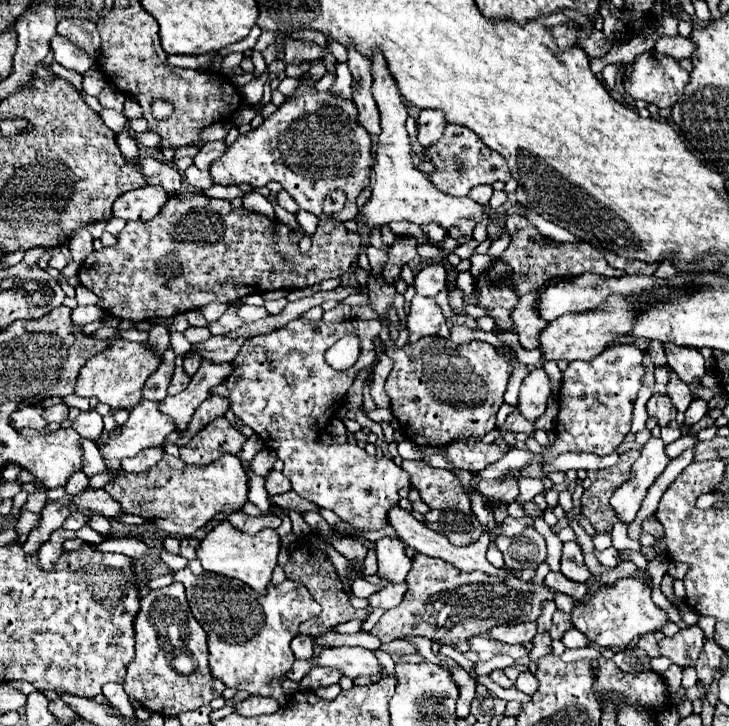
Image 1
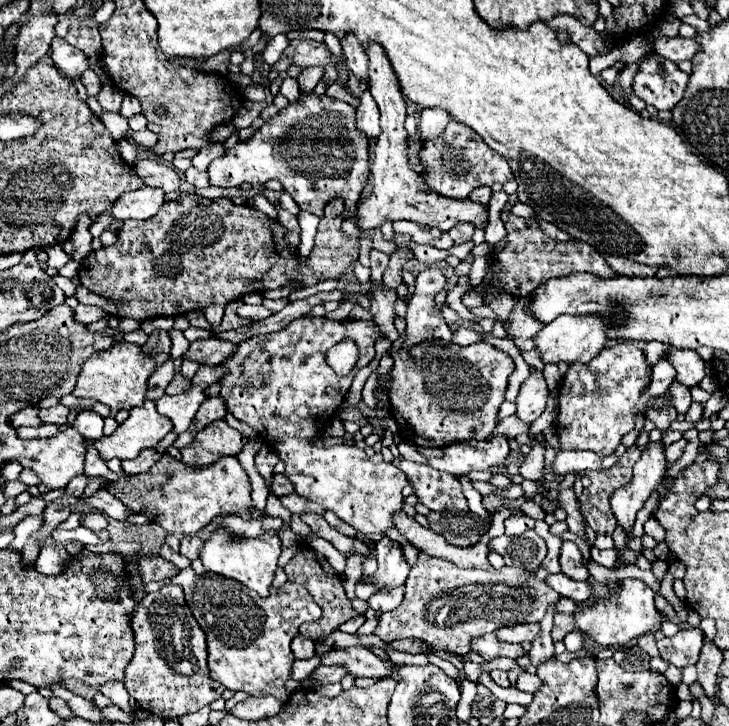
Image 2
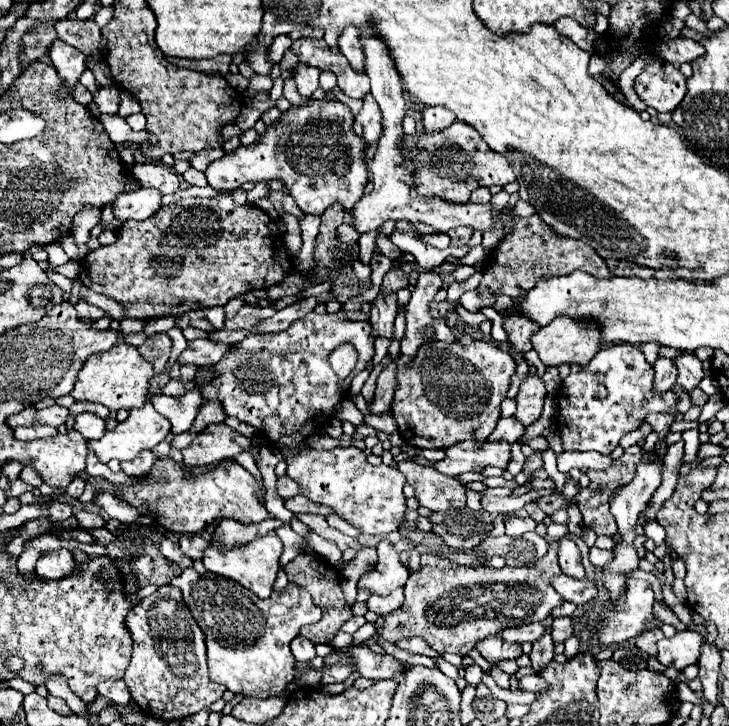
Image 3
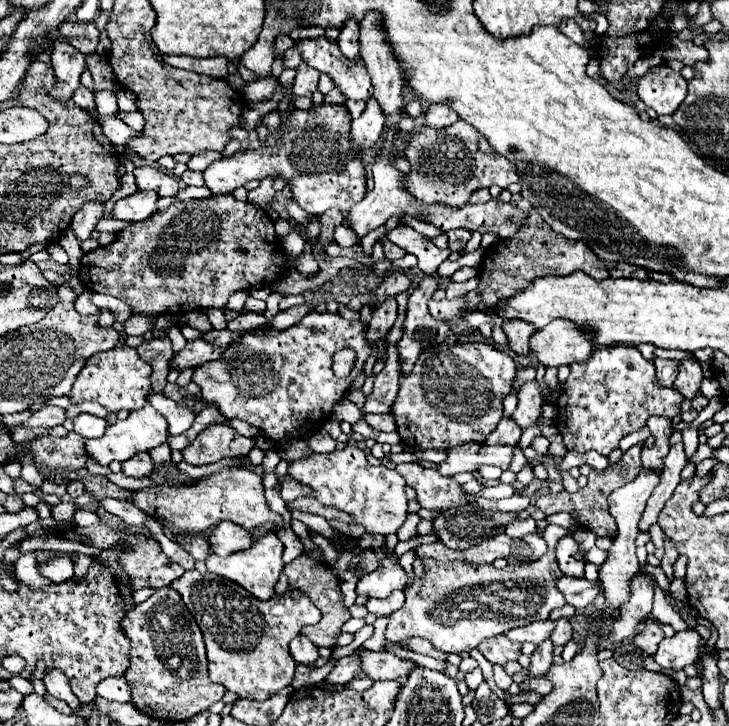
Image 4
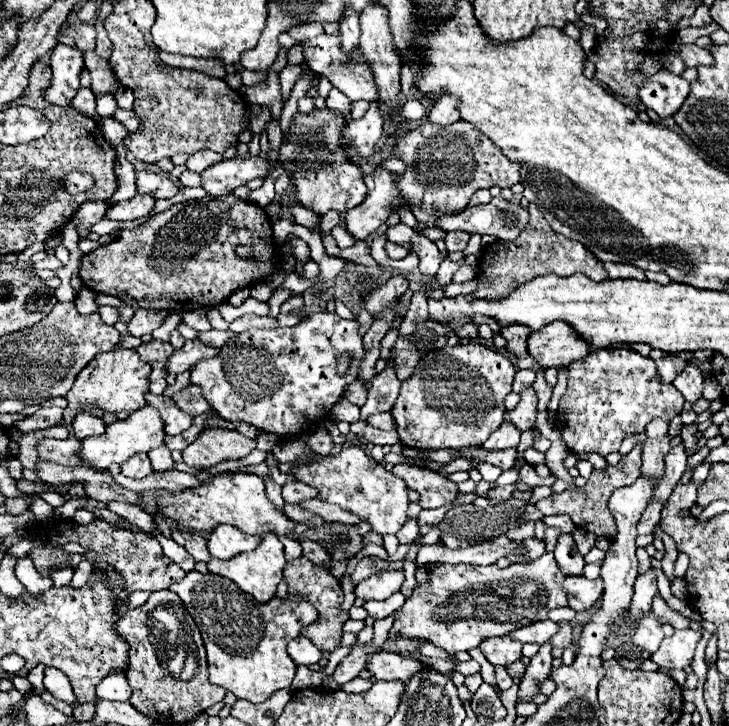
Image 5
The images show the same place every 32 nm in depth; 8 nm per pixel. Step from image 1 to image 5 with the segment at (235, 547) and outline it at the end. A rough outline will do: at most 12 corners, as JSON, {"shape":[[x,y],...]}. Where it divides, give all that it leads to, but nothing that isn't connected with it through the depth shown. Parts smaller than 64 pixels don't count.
{"shape":[[266,534],[256,550],[208,560],[212,574],[260,602],[282,580],[284,546]]}

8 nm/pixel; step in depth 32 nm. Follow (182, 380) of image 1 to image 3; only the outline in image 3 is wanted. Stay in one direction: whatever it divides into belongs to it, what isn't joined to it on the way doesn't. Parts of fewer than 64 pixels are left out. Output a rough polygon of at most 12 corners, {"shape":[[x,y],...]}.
{"shape":[[180,378],[170,380],[162,388],[164,394],[180,396],[188,390]]}

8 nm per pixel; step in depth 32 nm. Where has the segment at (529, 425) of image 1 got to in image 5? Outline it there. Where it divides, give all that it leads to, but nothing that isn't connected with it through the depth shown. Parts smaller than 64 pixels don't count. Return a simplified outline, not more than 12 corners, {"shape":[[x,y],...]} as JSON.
{"shape":[[504,420],[482,448],[516,448],[520,430]]}

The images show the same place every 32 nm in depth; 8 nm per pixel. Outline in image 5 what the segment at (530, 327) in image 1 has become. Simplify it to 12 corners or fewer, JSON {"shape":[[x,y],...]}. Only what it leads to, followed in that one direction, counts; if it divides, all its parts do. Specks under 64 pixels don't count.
{"shape":[[524,324],[502,326],[508,352],[528,356],[530,328]]}

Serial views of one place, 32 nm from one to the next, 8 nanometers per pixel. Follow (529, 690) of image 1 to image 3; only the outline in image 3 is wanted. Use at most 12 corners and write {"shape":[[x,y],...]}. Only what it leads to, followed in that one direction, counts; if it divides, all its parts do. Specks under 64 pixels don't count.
{"shape":[[528,674],[518,680],[520,690],[540,692],[546,684],[538,674]]}

